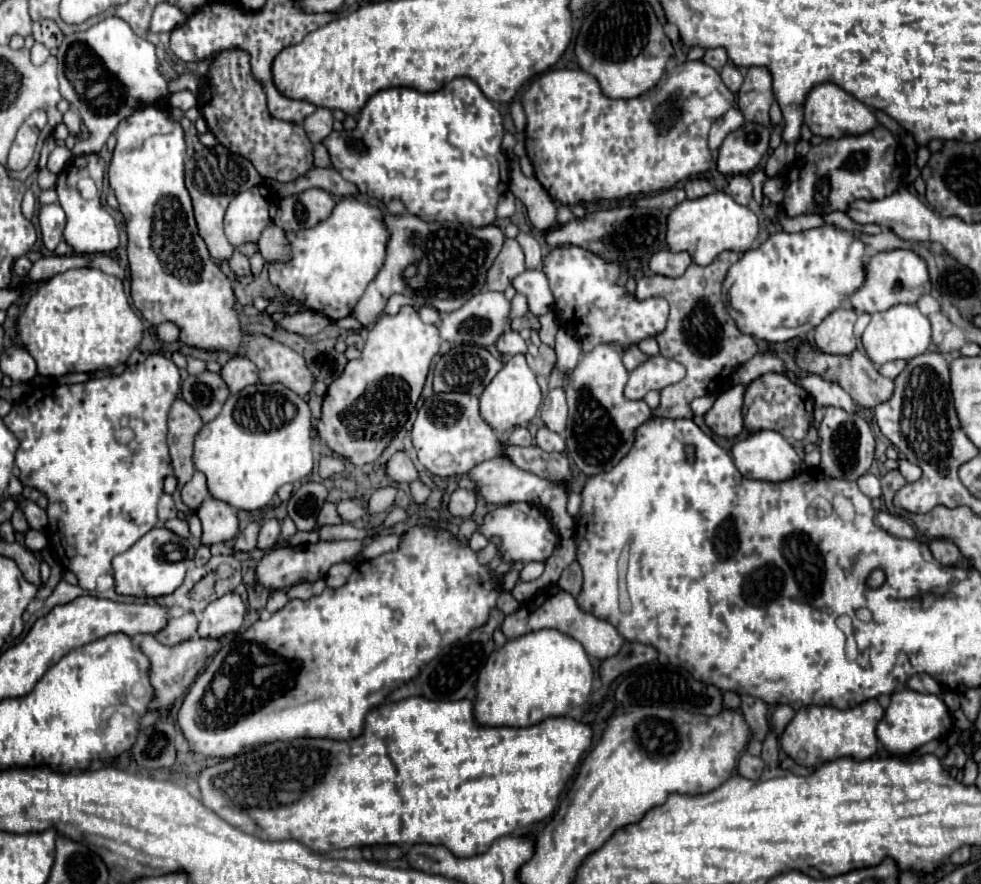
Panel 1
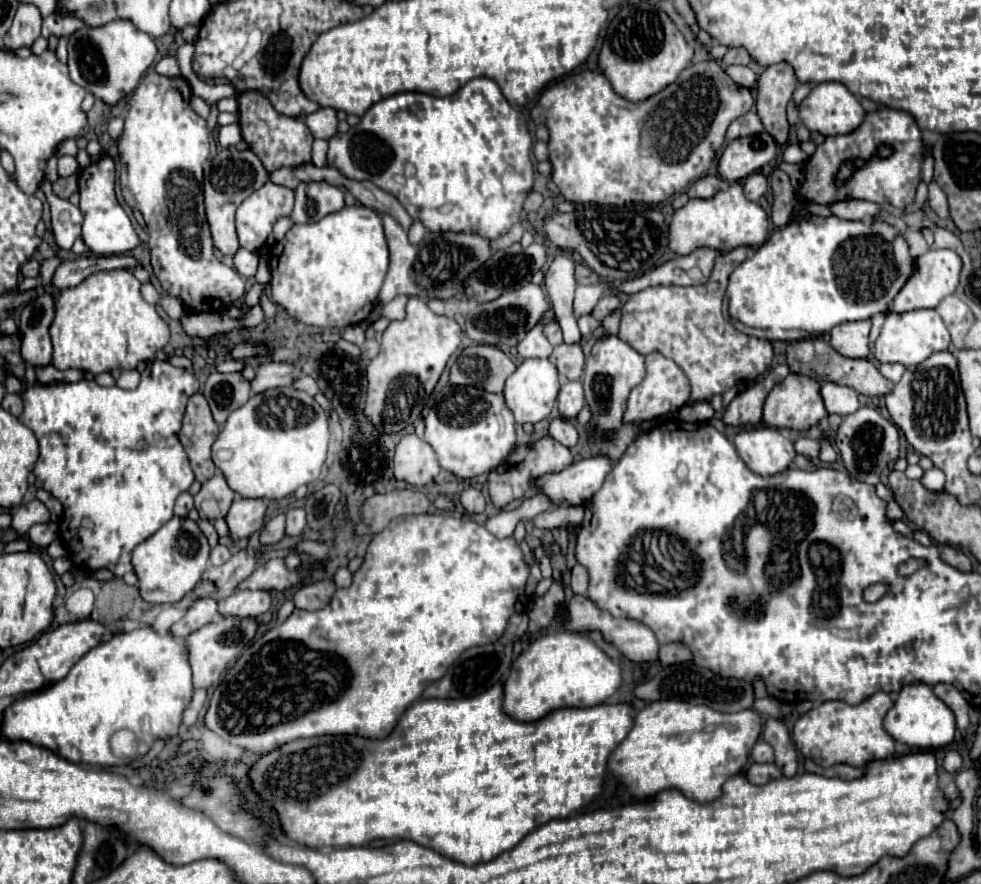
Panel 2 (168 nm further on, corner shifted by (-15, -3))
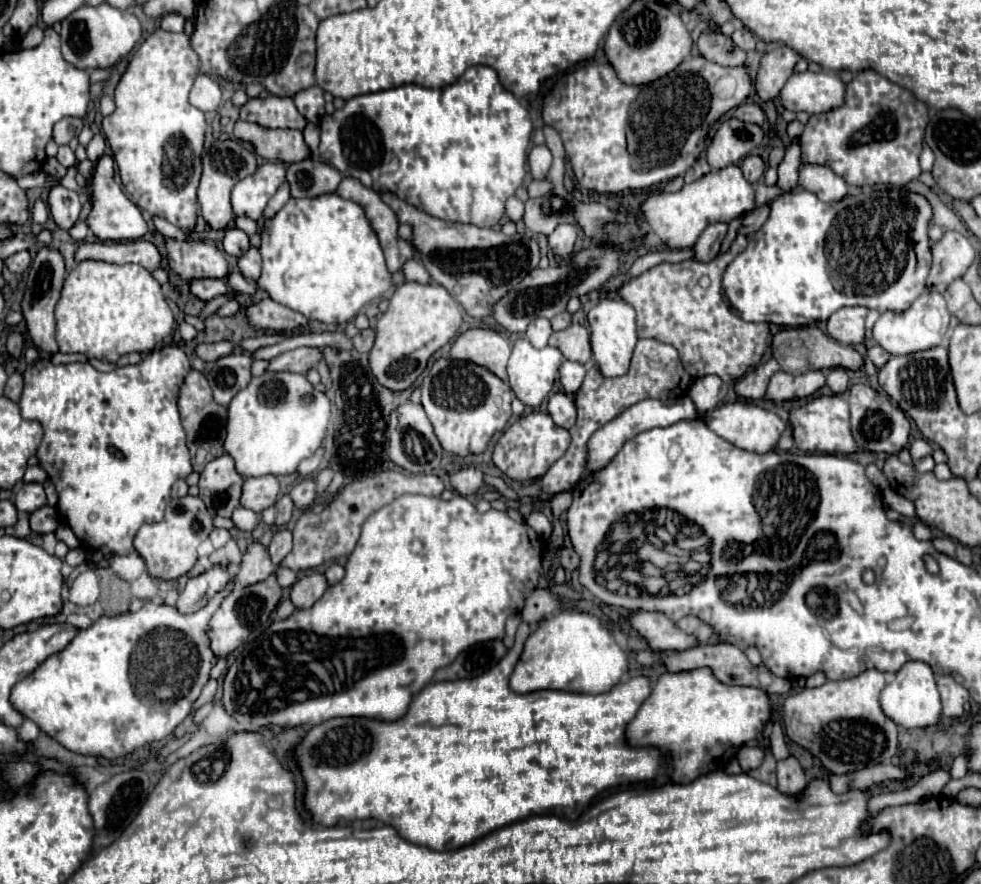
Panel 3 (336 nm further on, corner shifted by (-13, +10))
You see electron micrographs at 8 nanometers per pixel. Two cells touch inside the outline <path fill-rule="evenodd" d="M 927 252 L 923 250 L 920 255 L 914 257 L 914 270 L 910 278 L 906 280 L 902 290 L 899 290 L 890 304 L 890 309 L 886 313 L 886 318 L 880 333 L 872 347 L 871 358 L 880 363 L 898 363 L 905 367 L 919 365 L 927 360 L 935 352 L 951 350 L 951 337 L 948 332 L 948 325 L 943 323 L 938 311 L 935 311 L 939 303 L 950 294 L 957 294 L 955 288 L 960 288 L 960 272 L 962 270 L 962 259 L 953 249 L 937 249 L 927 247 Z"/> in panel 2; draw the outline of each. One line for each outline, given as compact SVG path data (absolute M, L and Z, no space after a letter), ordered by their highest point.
M927 247L920 255L914 257L914 270L910 278L906 280L902 290L899 290L890 304L888 313L903 313L917 309L934 309L950 294L957 294L955 288L960 288L960 272L962 270L962 259L953 249L937 249Z
M917 309L901 314L886 313L880 333L872 347L871 358L880 363L898 363L905 367L919 365L935 352L951 350L948 325L943 323L935 309Z

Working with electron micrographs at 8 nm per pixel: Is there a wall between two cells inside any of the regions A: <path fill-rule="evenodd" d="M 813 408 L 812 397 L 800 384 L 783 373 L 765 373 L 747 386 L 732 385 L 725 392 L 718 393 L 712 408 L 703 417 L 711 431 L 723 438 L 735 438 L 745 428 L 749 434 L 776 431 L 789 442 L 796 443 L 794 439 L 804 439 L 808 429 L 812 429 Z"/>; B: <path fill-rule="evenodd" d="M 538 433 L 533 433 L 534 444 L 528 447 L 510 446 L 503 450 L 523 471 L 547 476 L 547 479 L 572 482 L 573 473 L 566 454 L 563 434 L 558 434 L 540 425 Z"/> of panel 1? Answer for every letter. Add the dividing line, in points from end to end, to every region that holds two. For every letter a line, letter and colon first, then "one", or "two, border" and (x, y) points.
A: two, border (746, 386), (742, 398), (743, 427)
B: two, border (534, 443), (547, 451), (565, 452)

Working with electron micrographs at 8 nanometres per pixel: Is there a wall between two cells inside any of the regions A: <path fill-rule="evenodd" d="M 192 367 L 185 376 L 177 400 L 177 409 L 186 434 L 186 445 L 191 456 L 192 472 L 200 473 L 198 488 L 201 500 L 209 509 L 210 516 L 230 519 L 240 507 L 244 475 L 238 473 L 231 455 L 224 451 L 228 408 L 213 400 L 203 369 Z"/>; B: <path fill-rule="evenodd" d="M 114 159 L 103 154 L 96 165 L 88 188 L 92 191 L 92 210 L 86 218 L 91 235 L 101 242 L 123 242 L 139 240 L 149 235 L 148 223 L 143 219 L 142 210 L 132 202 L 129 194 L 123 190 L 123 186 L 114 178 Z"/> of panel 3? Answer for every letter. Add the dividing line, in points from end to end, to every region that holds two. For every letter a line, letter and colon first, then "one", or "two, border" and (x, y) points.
A: two, border (225, 453), (223, 452), (213, 458), (200, 473)
B: one

